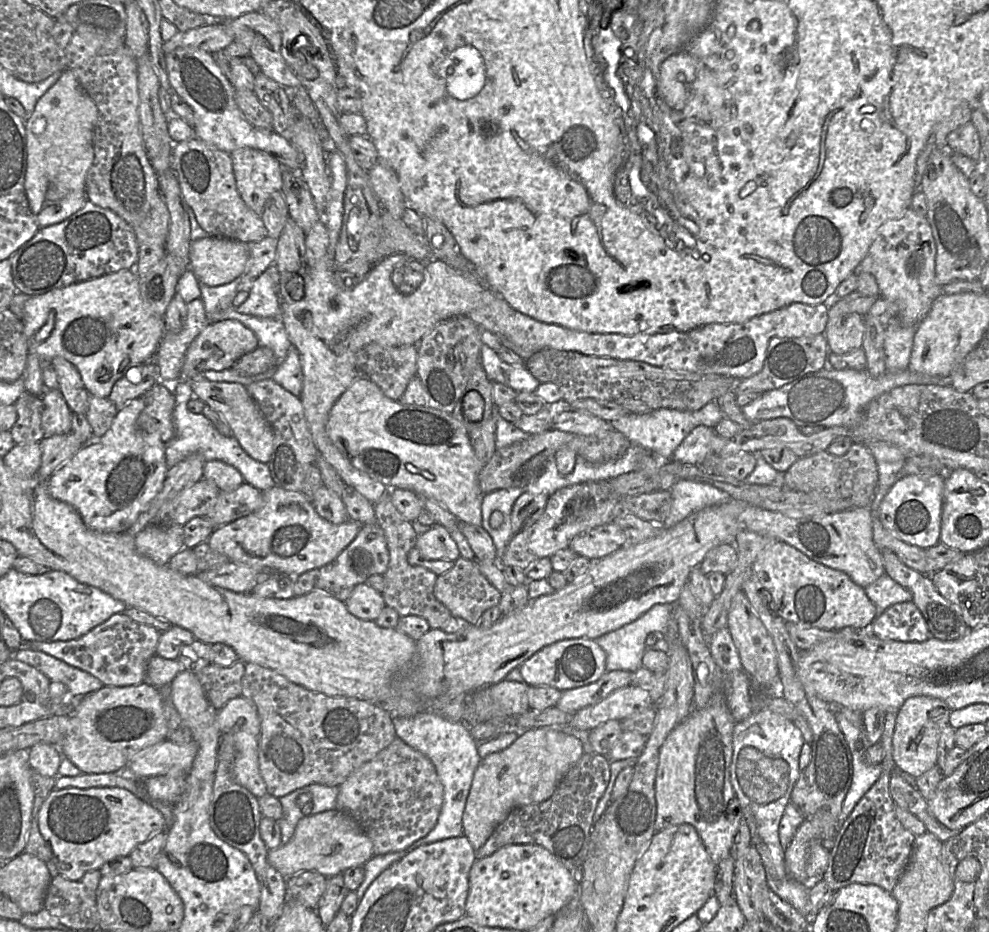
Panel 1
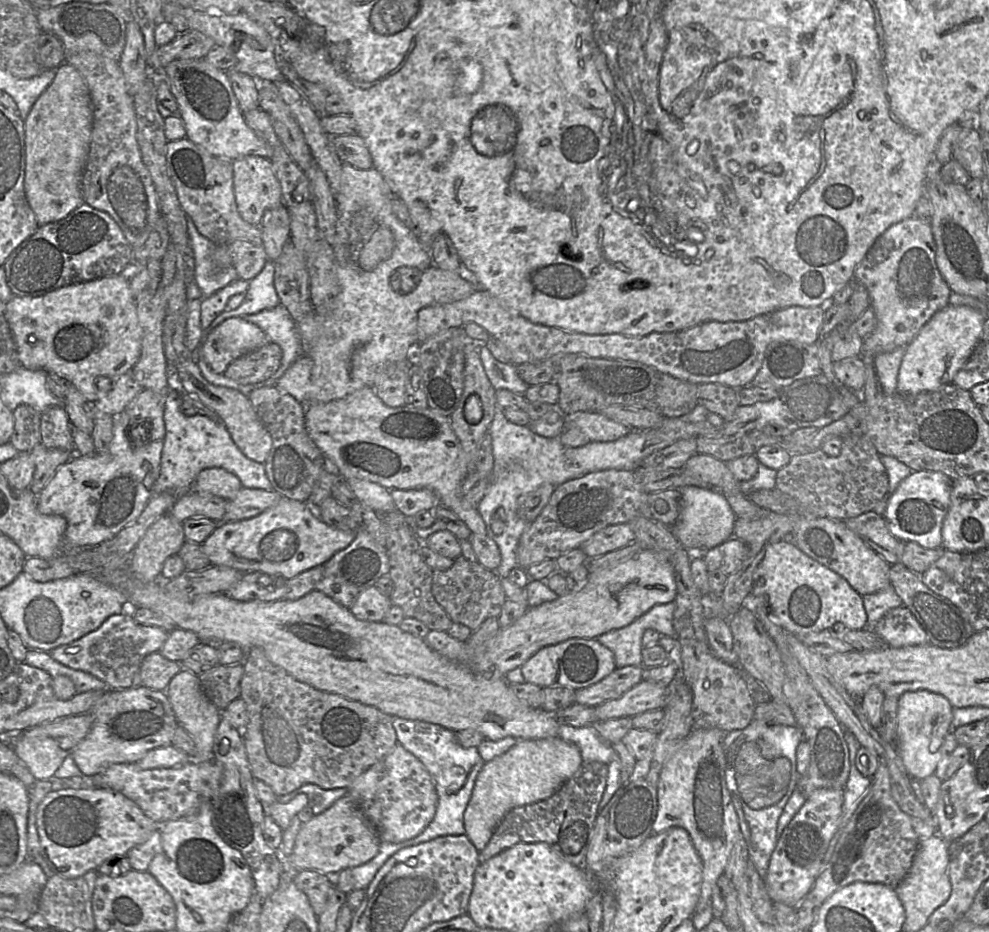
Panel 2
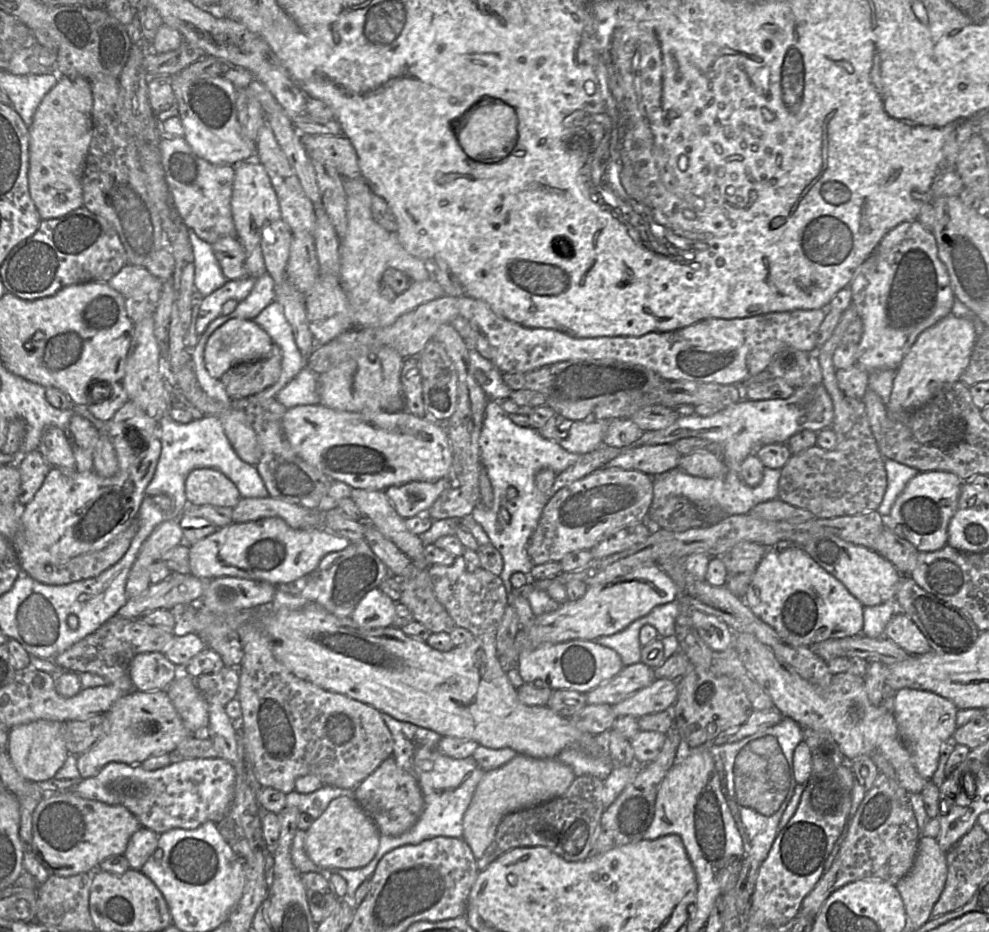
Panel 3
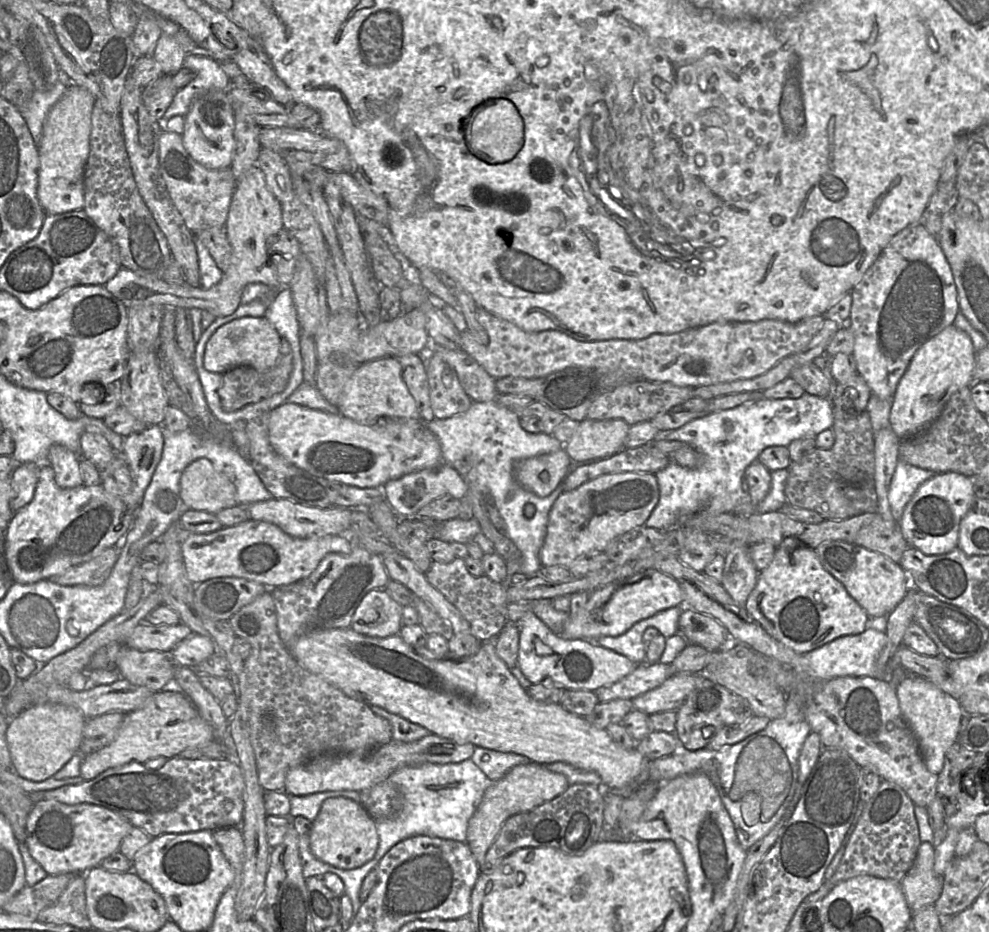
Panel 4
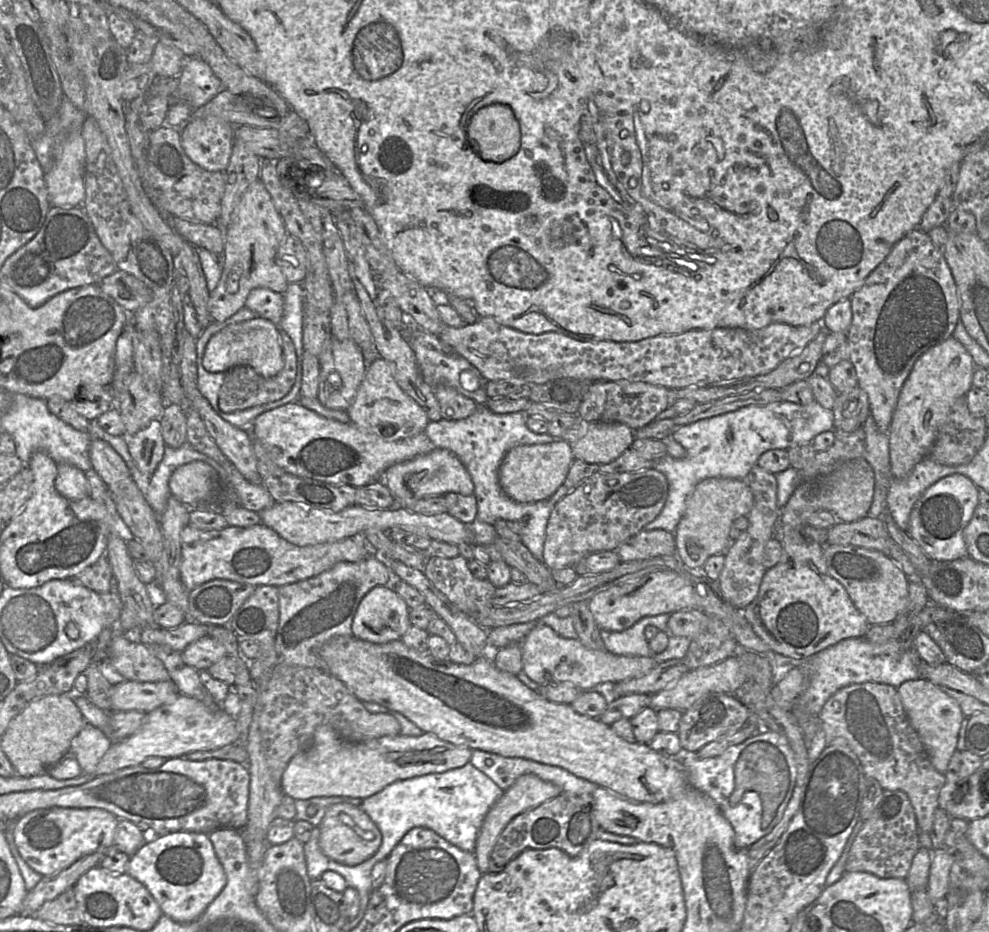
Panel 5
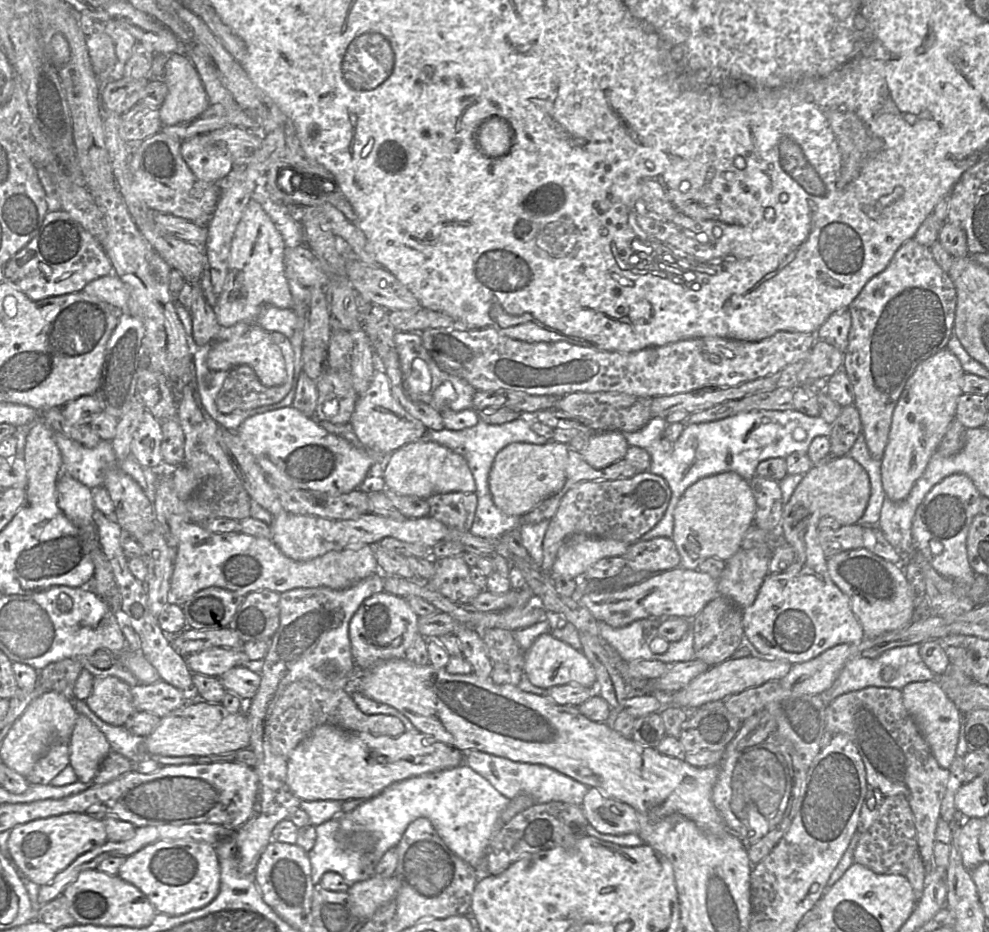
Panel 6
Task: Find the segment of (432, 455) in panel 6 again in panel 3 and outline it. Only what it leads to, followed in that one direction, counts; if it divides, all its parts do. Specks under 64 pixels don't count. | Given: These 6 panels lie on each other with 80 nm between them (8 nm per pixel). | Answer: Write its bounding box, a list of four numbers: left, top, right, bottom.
[384,477,453,519]

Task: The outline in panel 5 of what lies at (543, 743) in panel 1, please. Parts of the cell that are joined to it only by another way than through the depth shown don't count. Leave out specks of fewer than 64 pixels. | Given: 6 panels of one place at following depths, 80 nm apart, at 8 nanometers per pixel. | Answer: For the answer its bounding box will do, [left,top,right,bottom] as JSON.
[474,774,561,874]

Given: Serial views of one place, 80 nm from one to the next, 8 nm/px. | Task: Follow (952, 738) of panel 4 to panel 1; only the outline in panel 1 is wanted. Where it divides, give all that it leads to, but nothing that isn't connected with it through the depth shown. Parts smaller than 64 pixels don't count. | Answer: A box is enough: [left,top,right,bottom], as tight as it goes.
[893,696,951,778]

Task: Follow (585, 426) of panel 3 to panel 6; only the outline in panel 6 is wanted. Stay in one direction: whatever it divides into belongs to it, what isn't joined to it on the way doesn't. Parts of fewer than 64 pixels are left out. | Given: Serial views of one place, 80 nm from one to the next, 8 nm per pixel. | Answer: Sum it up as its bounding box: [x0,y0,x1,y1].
[579,431,629,468]

